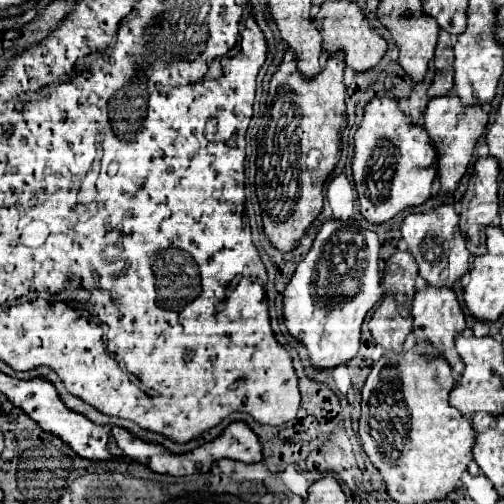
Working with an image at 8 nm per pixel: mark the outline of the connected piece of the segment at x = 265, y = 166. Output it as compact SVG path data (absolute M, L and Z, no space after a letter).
M332 53L326 67L312 79L306 79L296 61L282 63L272 75L266 111L258 127L258 159L256 159L256 197L262 207L264 233L280 251L290 251L298 245L298 239L304 235L306 227L322 211L322 185L332 173L340 159L340 133L346 127L346 87L344 87L344 55Z

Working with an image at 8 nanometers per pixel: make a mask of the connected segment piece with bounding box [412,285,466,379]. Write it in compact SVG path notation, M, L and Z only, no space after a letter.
M426 285L424 289L418 289L414 299L412 299L412 319L414 319L416 343L430 341L434 345L434 349L448 359L448 363L454 369L454 377L458 379L462 375L464 367L462 367L460 355L456 353L456 347L454 347L454 335L460 333L466 327L466 319L464 319L464 313L462 313L462 307L456 299L454 289L450 289L450 287L430 287L430 285Z

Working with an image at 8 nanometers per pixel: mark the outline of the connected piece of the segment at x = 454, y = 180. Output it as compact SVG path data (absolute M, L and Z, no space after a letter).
M444 95L444 97L430 99L426 107L426 115L424 115L424 127L434 141L434 149L438 155L438 177L442 181L444 191L454 191L454 187L466 173L468 163L472 159L472 151L478 139L482 137L486 123L488 123L488 113L482 107L476 107L476 105L464 107L460 97L456 95Z

